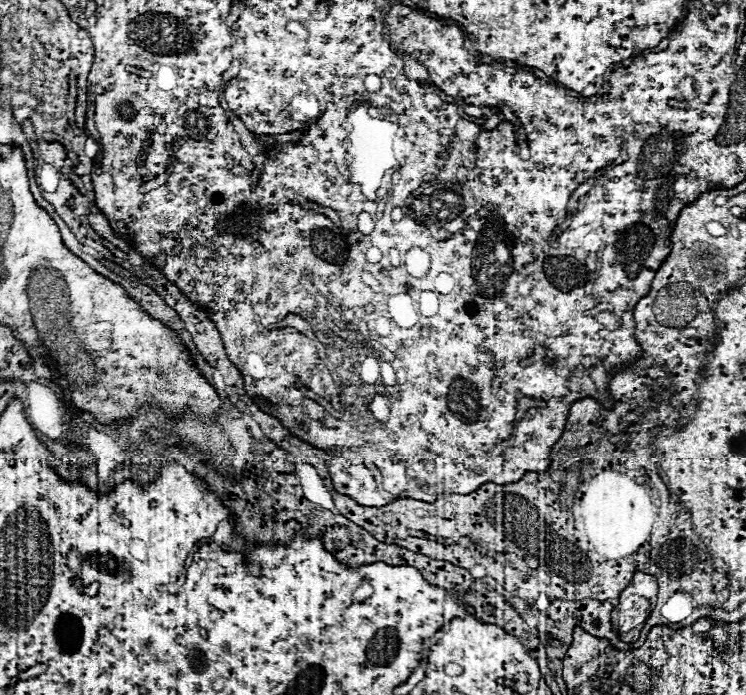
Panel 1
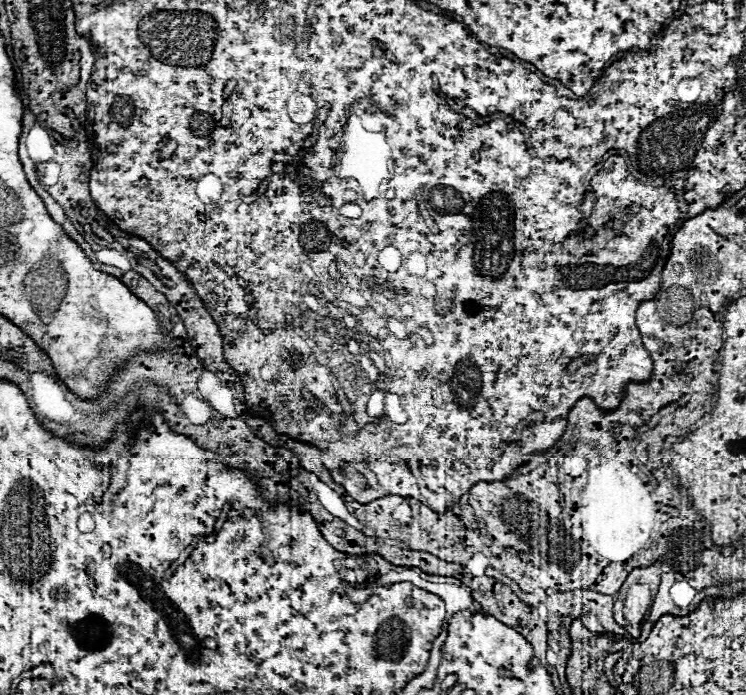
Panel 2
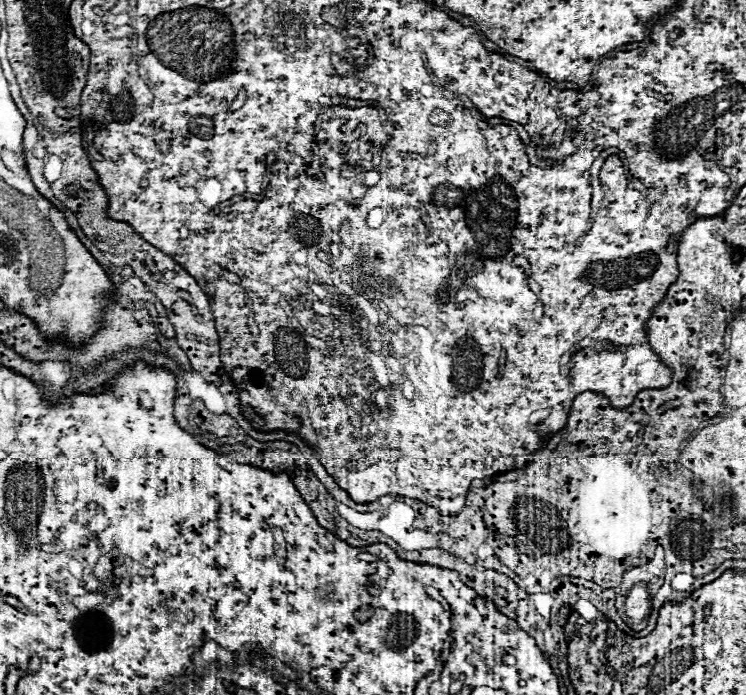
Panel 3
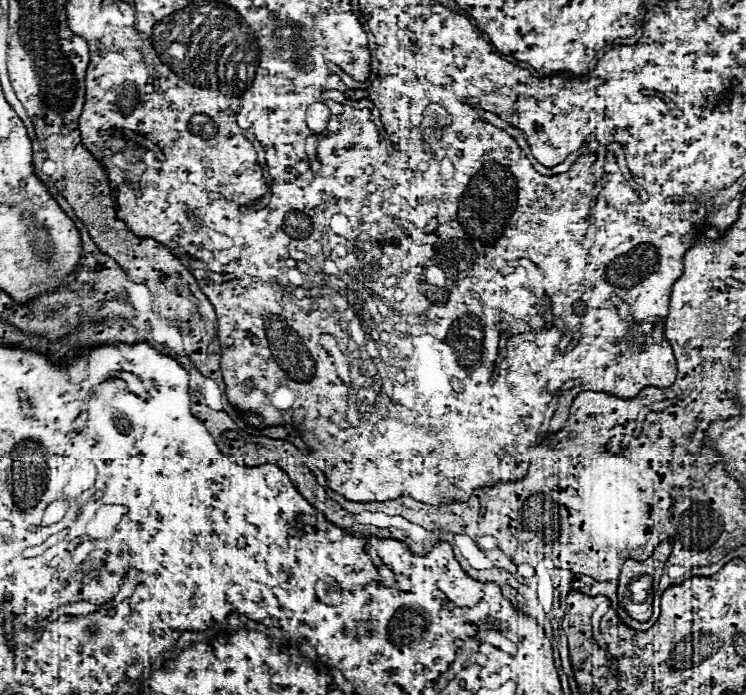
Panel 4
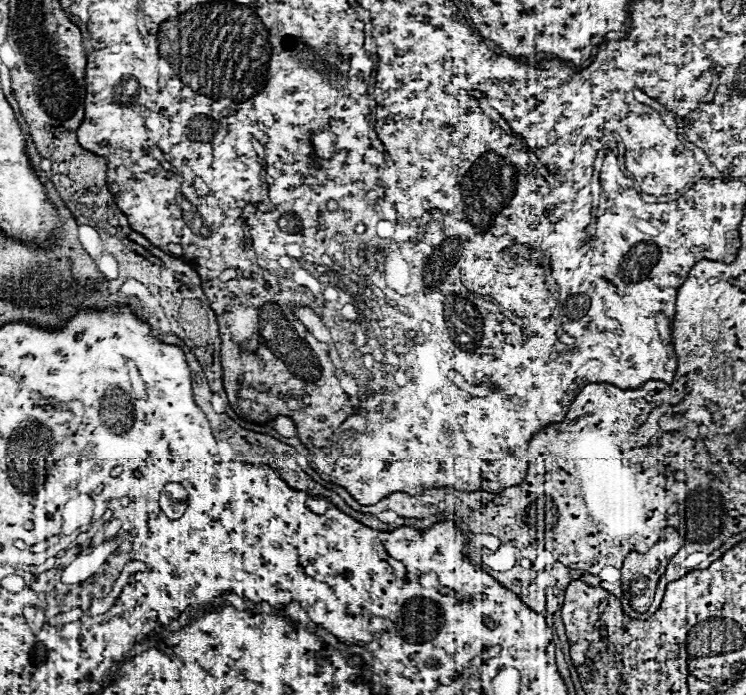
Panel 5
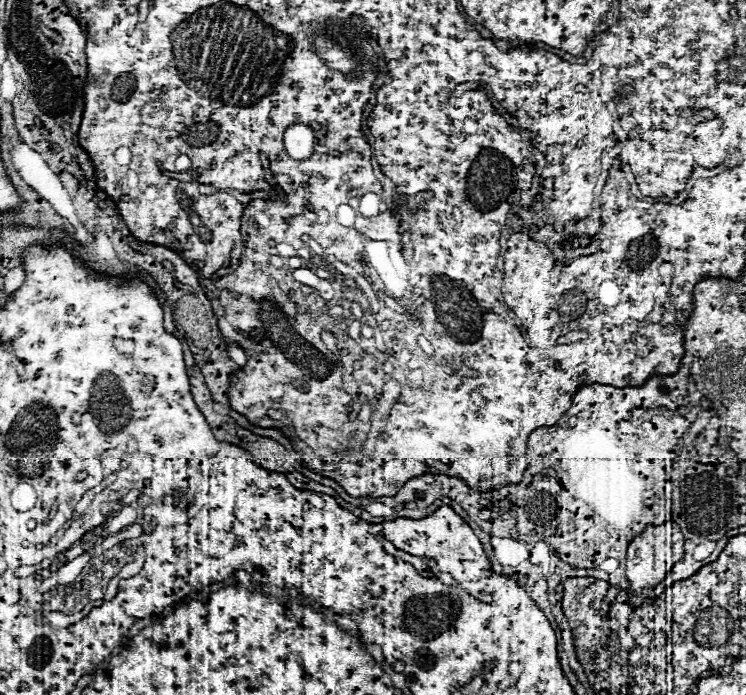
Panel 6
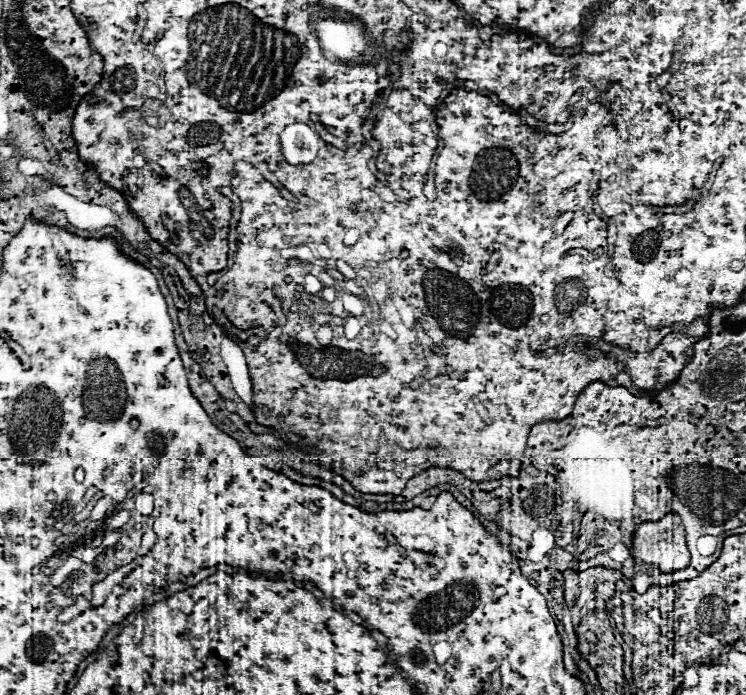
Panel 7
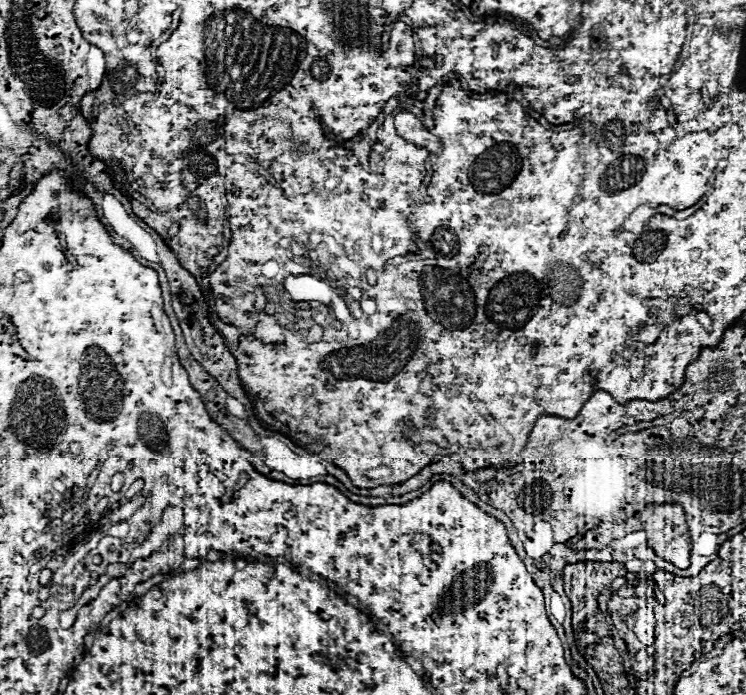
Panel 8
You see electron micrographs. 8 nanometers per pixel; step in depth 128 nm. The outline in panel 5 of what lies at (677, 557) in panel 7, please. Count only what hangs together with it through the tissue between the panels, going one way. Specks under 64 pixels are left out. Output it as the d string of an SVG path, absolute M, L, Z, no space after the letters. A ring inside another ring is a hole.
M664 528L662 538L646 554L632 552L624 560L622 578L620 578L622 588L628 590L628 584L640 576L646 576L650 586L658 584L658 578L664 574L666 564L682 548L682 544L684 544L684 538L678 536L678 532L674 528Z

